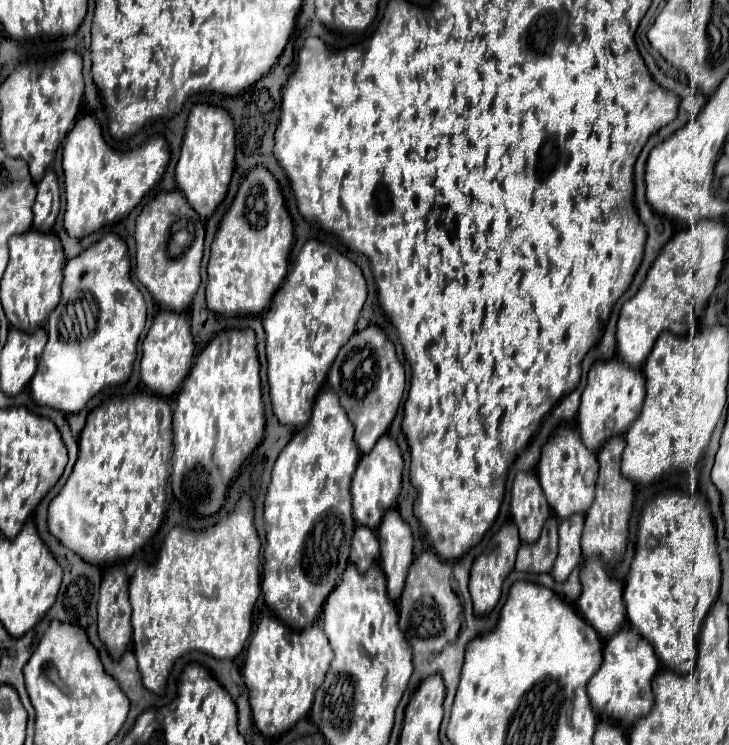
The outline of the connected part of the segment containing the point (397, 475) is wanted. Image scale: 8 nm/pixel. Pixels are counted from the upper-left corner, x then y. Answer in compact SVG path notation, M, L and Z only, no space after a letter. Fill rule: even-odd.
M383 434L373 450L365 456L361 456L357 470L353 474L353 484L351 484L351 498L353 498L353 518L357 524L363 524L367 528L377 528L381 522L381 516L385 510L395 506L399 490L401 490L401 476L403 476L403 456L401 450L389 434Z

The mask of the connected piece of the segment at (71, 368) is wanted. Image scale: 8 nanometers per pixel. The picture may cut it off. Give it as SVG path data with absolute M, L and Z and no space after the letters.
M109 232L65 264L61 302L45 322L47 344L31 380L33 400L71 414L105 386L127 382L145 316L145 300L131 280L127 244Z

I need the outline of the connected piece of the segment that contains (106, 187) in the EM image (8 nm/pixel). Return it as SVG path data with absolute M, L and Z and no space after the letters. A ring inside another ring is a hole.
M91 114L77 118L63 146L65 170L65 230L73 238L83 238L105 224L123 220L141 198L163 178L169 162L169 146L161 136L147 138L141 146L119 152L113 150Z

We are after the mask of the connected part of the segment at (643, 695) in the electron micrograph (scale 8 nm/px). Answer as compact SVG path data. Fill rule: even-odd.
M623 626L605 642L603 662L587 684L593 710L599 716L607 716L615 722L633 724L633 720L645 716L645 712L649 712L653 704L651 680L657 674L657 670L659 670L659 660L651 644L643 636L639 636L639 632L633 632L629 626Z

